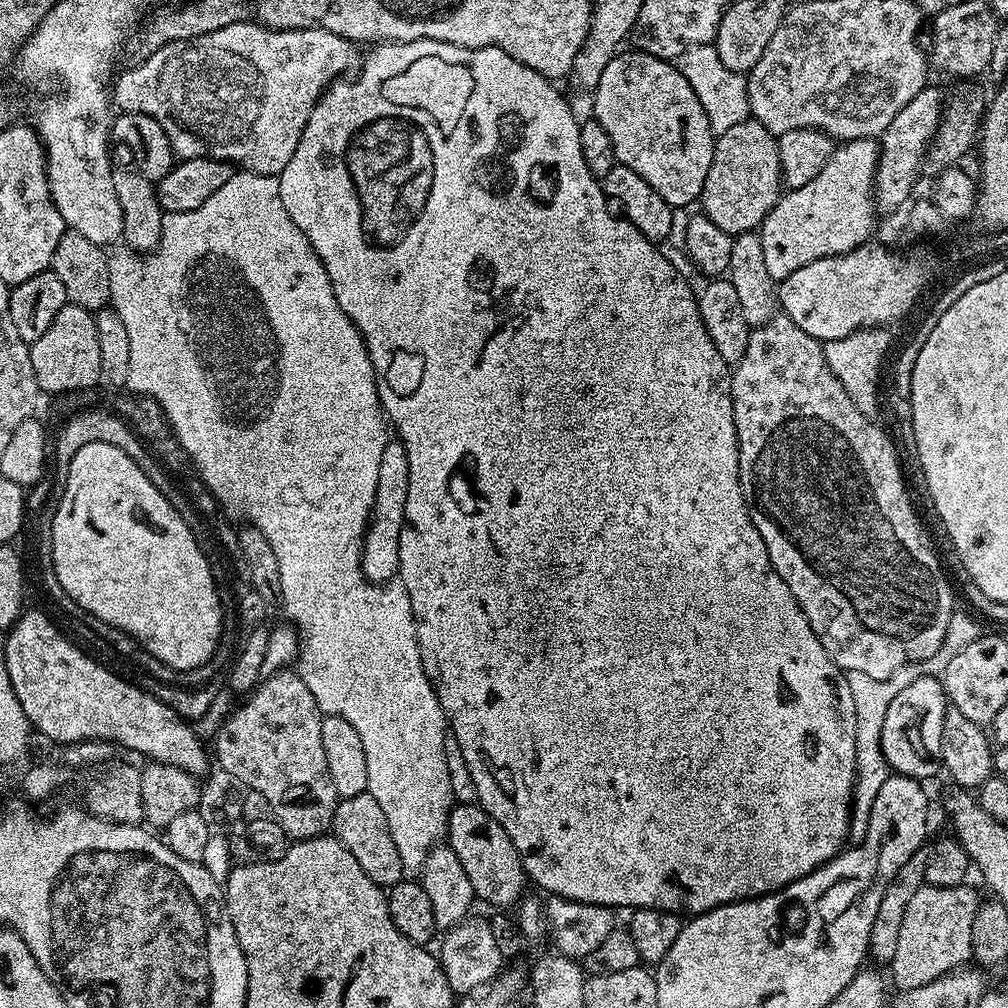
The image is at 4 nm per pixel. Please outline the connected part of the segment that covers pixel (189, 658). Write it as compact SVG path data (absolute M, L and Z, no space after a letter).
M102 441L90 442L89 445L82 446L82 450L78 450L78 454L74 455L70 462L66 492L62 495L57 513L54 515L53 566L63 589L70 594L71 598L74 598L81 613L93 615L94 618L108 622L110 626L117 627L118 630L132 636L144 652L148 651L154 659L161 660L166 667L173 668L176 672L193 671L192 673L195 673L213 658L223 632L226 608L225 605L220 605L220 588L212 576L212 564L209 557L200 548L182 515L178 514L178 510L174 510L174 506L166 498L166 494L162 494L162 490L158 490L158 486L154 486L154 482L150 482L150 478L146 478L144 471L135 464L134 458L130 458L122 450L118 450L118 446Z

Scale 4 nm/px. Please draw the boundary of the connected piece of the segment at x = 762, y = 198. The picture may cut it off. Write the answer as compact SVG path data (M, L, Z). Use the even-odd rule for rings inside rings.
M749 118L738 122L738 126L730 126L726 134L715 137L710 170L706 170L706 182L698 204L704 207L701 208L703 215L708 216L718 230L726 230L726 234L733 238L744 232L756 232L781 195L776 136L766 130L762 122Z

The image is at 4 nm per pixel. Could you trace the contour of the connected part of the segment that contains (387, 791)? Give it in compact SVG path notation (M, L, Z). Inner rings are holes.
M237 171L230 182L222 186L222 190L214 190L214 194L210 194L210 198L206 198L198 210L167 213L160 244L151 254L143 256L131 250L123 251L113 251L109 255L108 265L112 295L110 307L116 311L118 318L122 318L122 323L126 325L126 335L130 337L127 387L133 393L149 396L159 402L170 422L172 433L188 455L191 467L200 471L199 483L215 497L219 507L228 514L233 512L236 516L244 515L248 519L245 521L258 529L266 542L270 542L270 550L274 550L274 558L278 558L278 578L282 582L280 600L299 637L295 671L300 673L302 682L310 686L310 694L314 694L314 702L320 707L321 713L346 718L346 722L358 730L362 750L366 750L367 792L377 800L378 806L382 806L382 814L386 814L386 826L390 826L394 847L402 857L405 873L419 873L428 852L445 835L448 813L452 811L454 801L450 790L450 770L446 770L444 711L422 666L410 598L399 582L373 582L362 567L364 538L369 531L368 520L370 524L373 519L372 507L378 490L378 465L382 463L382 450L390 439L390 425L380 406L376 375L366 350L366 342L354 322L350 322L350 318L338 306L330 278L318 254L314 254L306 234L302 234L302 230L294 226L294 218L286 214L286 206L282 206L280 182L275 176Z

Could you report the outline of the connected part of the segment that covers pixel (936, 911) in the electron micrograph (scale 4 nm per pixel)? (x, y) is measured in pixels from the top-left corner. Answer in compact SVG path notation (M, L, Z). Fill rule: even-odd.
M925 884L923 888L918 890L918 894L914 894L914 898L910 898L910 906L906 906L906 915L902 917L902 931L898 933L898 946L894 949L894 958L890 965L892 971L892 980L897 985L897 989L917 988L918 986L926 986L926 982L934 982L940 976L947 976L949 972L955 972L961 966L969 963L972 954L972 927L974 926L974 914L980 909L981 897L976 897L976 892L972 888L968 888L964 884L955 884L952 888L939 888L933 884Z

